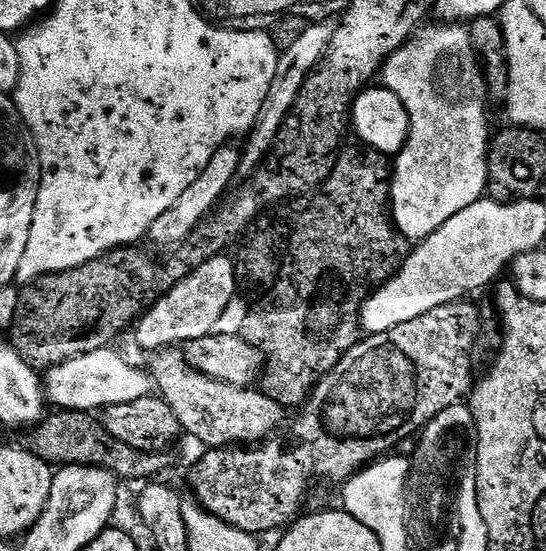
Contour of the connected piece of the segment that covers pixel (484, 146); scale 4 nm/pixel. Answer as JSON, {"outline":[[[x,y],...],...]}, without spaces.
{"outline":[[[441,23],[438,29],[430,31],[426,37],[417,35],[404,45],[399,51],[395,51],[385,60],[385,64],[379,73],[380,80],[384,88],[390,89],[395,96],[401,100],[403,107],[409,116],[409,138],[405,140],[405,145],[401,152],[396,154],[395,160],[391,165],[391,176],[387,182],[389,186],[388,204],[391,206],[391,221],[398,233],[409,243],[420,243],[425,238],[430,237],[451,215],[459,215],[463,207],[471,207],[471,203],[482,200],[486,196],[487,186],[489,184],[489,143],[491,132],[489,133],[489,103],[490,94],[485,85],[485,72],[482,64],[478,60],[476,51],[472,49],[472,41],[469,38],[469,29],[461,23]]]}

